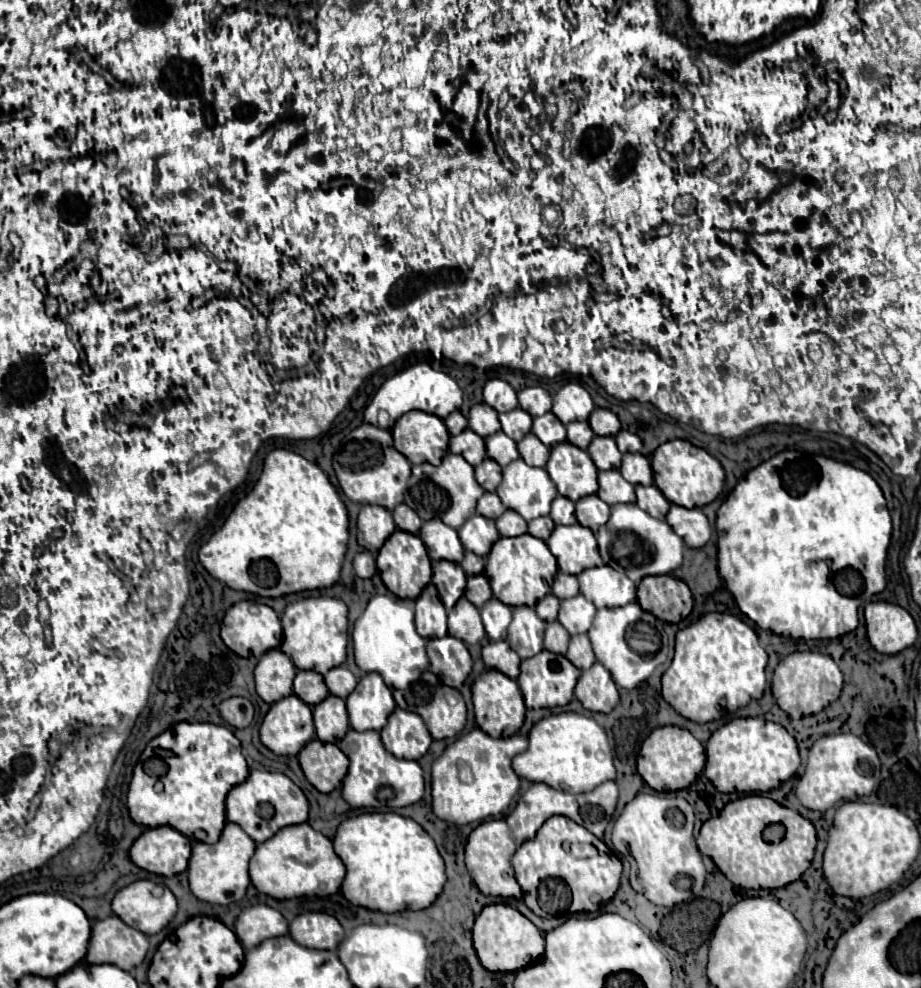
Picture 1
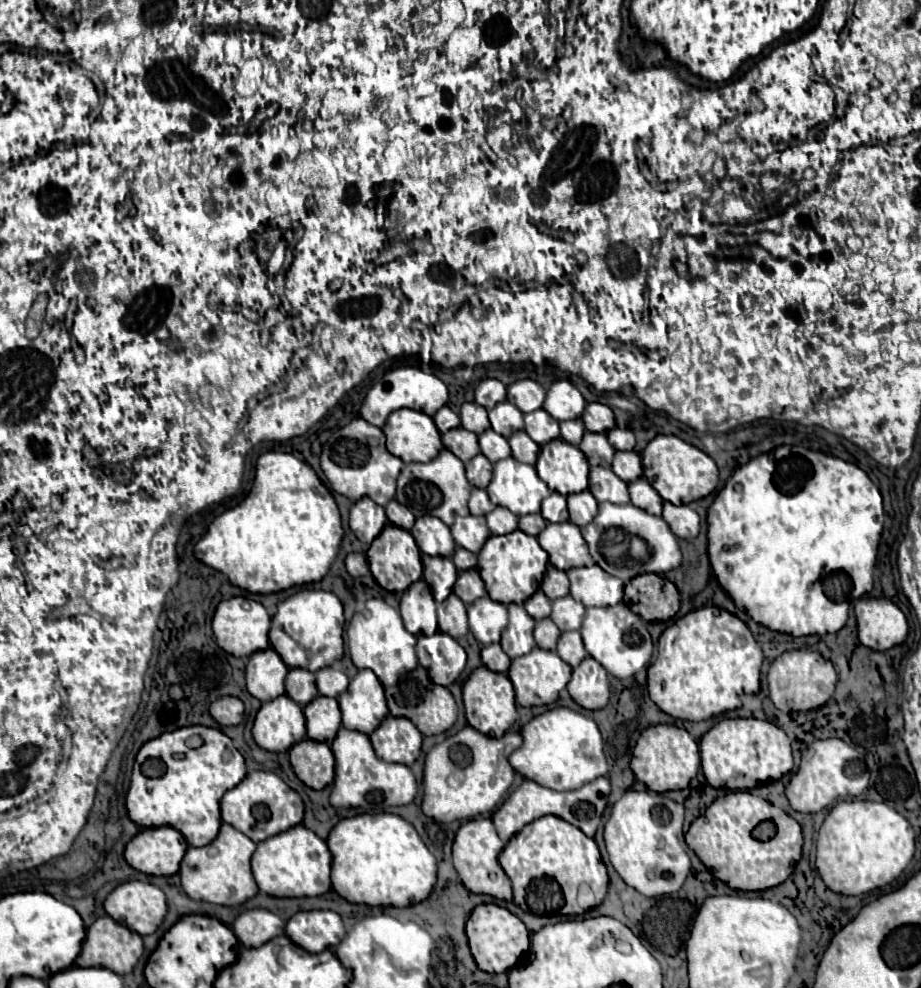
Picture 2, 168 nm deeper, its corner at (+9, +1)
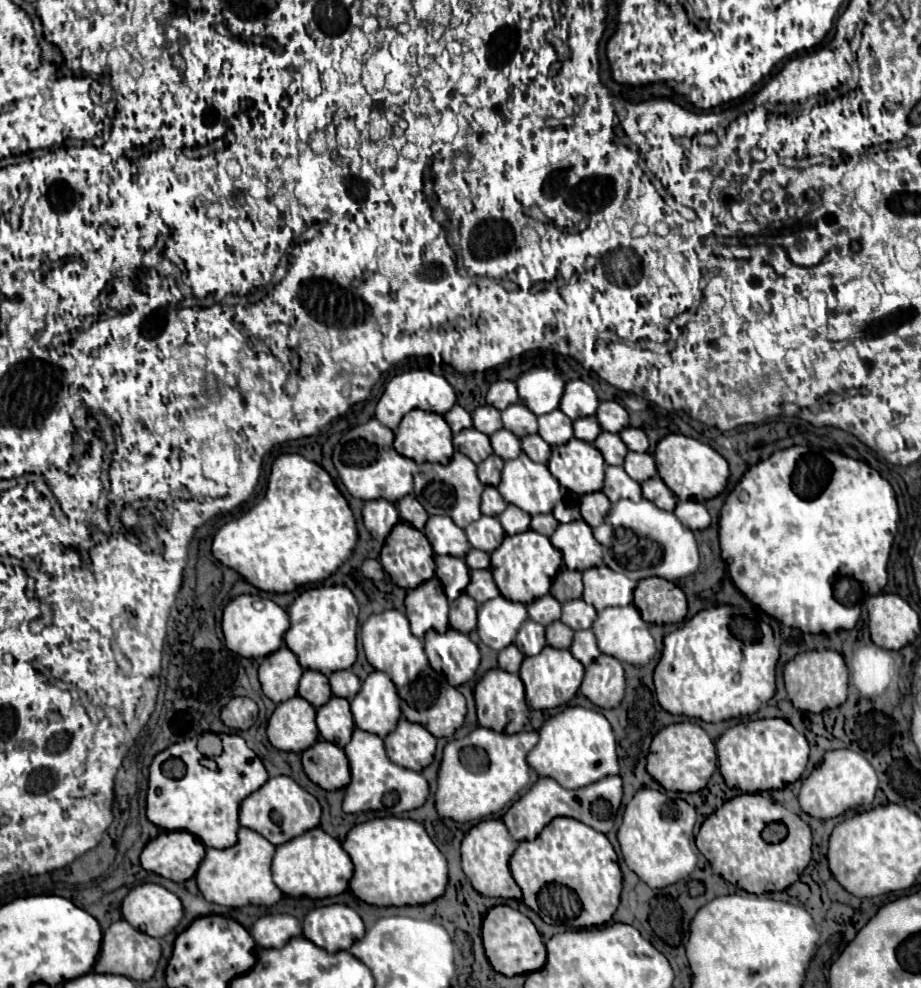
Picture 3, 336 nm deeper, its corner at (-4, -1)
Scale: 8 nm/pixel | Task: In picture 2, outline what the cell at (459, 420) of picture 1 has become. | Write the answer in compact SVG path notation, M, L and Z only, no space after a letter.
M441 407L435 415L433 415L433 421L437 425L437 429L443 433L443 431L449 431L449 429L455 429L461 425L461 419L457 413L453 413L449 407Z

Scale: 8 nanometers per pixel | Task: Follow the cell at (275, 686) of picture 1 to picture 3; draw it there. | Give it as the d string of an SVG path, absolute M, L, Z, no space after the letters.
M282 645L276 653L262 659L258 675L262 683L262 691L274 703L288 701L298 691L298 681L304 669L296 661L296 655Z

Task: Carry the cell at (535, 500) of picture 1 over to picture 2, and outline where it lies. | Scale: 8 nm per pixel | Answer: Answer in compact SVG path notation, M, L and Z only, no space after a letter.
M507 457L507 459L501 459L493 465L493 479L491 483L487 485L487 495L491 499L493 505L501 505L501 507L507 507L509 511L513 511L515 515L529 515L529 513L539 513L541 509L541 501L551 495L549 487L537 477L537 471L533 465L527 465L527 463L519 463L517 459L513 457Z

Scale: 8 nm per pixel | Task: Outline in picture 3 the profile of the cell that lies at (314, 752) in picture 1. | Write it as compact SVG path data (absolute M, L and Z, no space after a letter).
M316 741L302 751L302 765L310 781L326 791L344 789L350 781L350 767L346 753L330 741Z

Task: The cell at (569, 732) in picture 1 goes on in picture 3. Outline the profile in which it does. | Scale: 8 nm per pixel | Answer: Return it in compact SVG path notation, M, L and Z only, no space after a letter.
M568 707L540 727L540 741L528 753L528 765L540 777L552 777L564 789L580 789L608 775L618 775L616 741L608 719L592 709Z

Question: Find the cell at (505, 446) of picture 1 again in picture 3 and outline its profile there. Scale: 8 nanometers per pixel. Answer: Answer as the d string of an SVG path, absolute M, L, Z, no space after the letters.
M500 429L496 431L494 435L490 435L490 441L492 441L492 449L498 457L502 457L504 461L506 459L516 459L520 453L522 453L522 447L520 447L520 439L506 431L506 429Z

